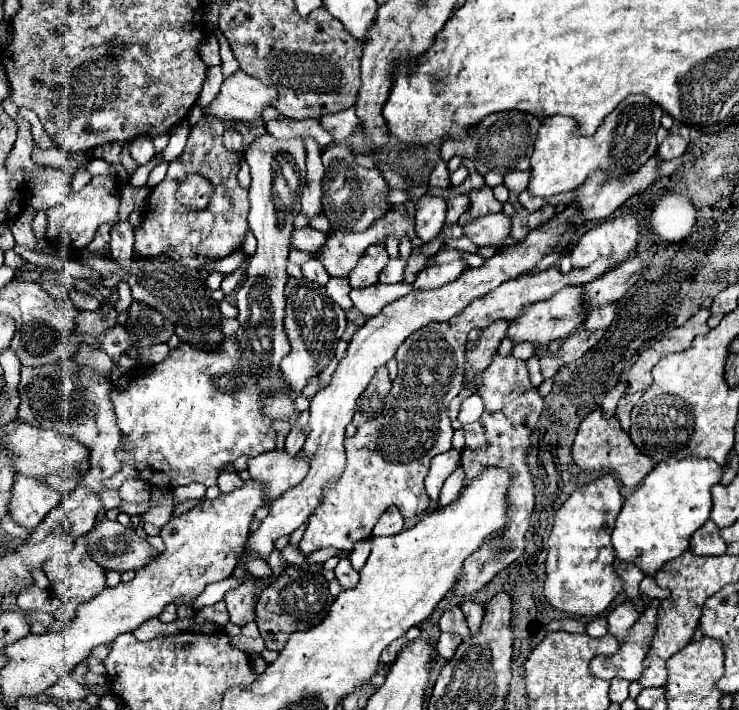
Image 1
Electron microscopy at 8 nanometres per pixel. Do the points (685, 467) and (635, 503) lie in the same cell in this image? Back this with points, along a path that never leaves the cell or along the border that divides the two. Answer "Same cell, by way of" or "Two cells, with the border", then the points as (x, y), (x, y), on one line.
Same cell, by way of (642, 503)

